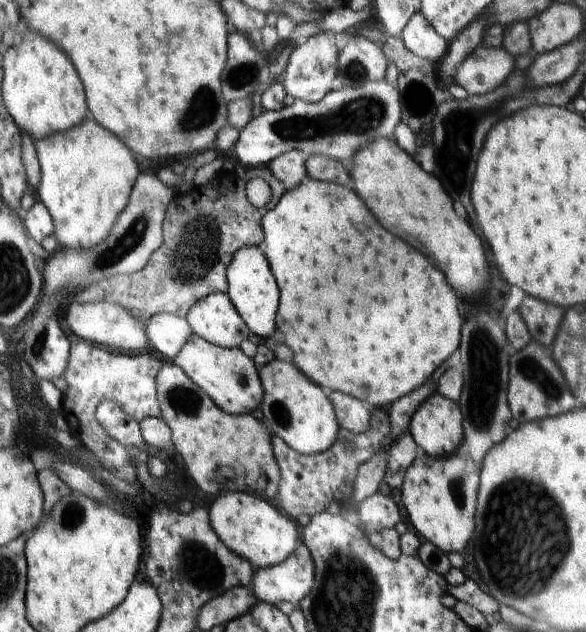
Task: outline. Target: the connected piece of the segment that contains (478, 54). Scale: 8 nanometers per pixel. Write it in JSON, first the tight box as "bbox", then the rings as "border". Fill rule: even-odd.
{"bbox":[453,45,515,96],"border":[[[479,45],[461,61],[453,83],[465,89],[469,96],[485,94],[501,86],[515,69],[515,57],[505,47]]]}

